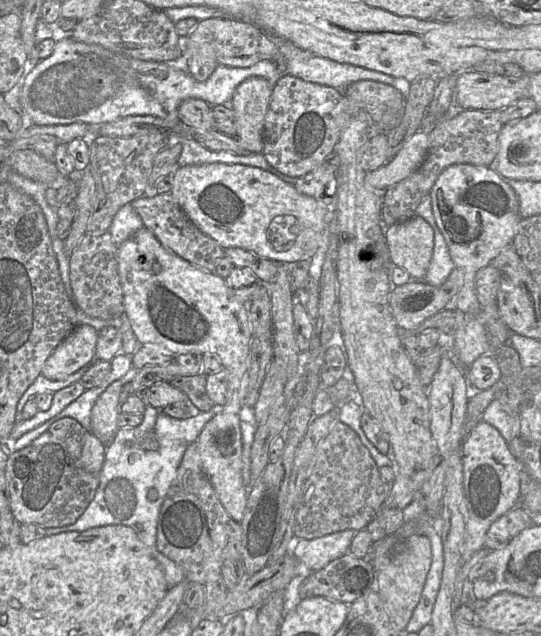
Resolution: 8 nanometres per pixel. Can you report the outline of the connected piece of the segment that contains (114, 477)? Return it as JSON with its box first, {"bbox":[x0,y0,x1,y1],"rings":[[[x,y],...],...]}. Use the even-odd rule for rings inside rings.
{"bbox":[45,405,223,588],"rings":[[[151,405],[145,408],[143,421],[136,427],[123,426],[116,433],[114,440],[106,446],[105,458],[99,472],[99,486],[93,500],[75,523],[45,528],[47,536],[64,532],[82,532],[94,527],[107,525],[126,525],[131,527],[138,539],[149,549],[163,569],[168,588],[172,588],[186,580],[180,566],[160,553],[156,547],[157,523],[160,508],[167,492],[176,478],[178,467],[187,446],[196,442],[205,424],[222,411],[223,406],[213,406],[211,410],[199,412],[198,415],[186,419],[176,419],[160,412]],[[154,430],[159,448],[157,451],[145,451],[138,446],[138,438],[145,432]],[[149,489],[158,491],[155,501],[147,499]]]}

